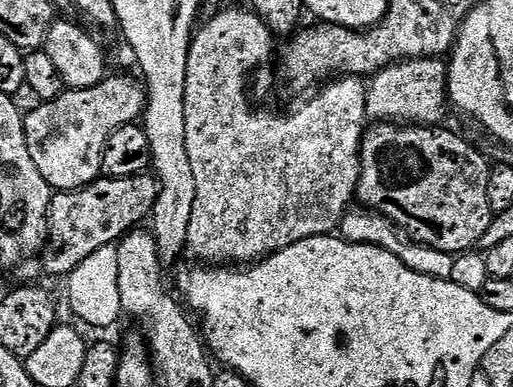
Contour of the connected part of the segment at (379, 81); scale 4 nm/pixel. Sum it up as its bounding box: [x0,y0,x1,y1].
[366,59,448,126]

